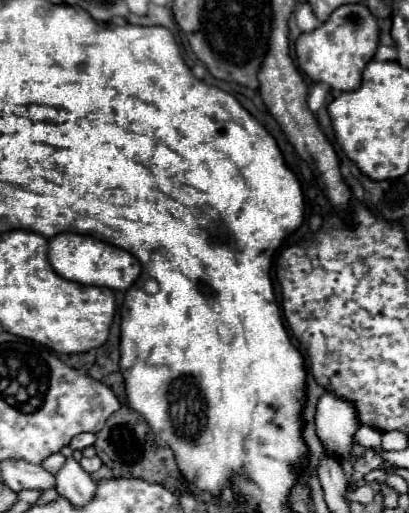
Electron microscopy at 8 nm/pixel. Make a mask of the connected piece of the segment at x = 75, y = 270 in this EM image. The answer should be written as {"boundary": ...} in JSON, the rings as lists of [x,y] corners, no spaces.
{"boundary":[[[59,233],[53,239],[49,239],[49,263],[63,279],[77,281],[83,285],[109,287],[115,291],[127,291],[137,281],[143,269],[131,253],[113,247],[105,241],[95,241],[93,237],[81,233]]]}

